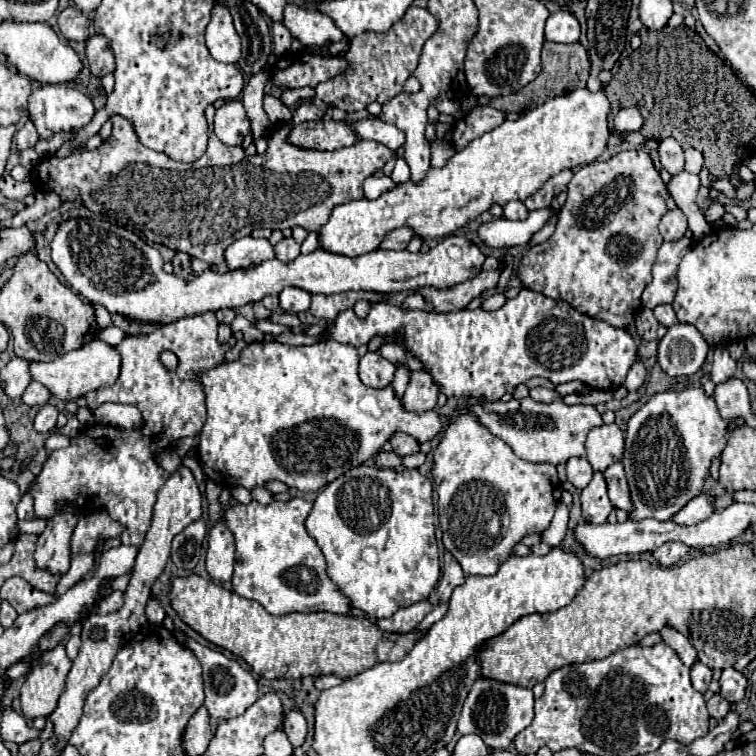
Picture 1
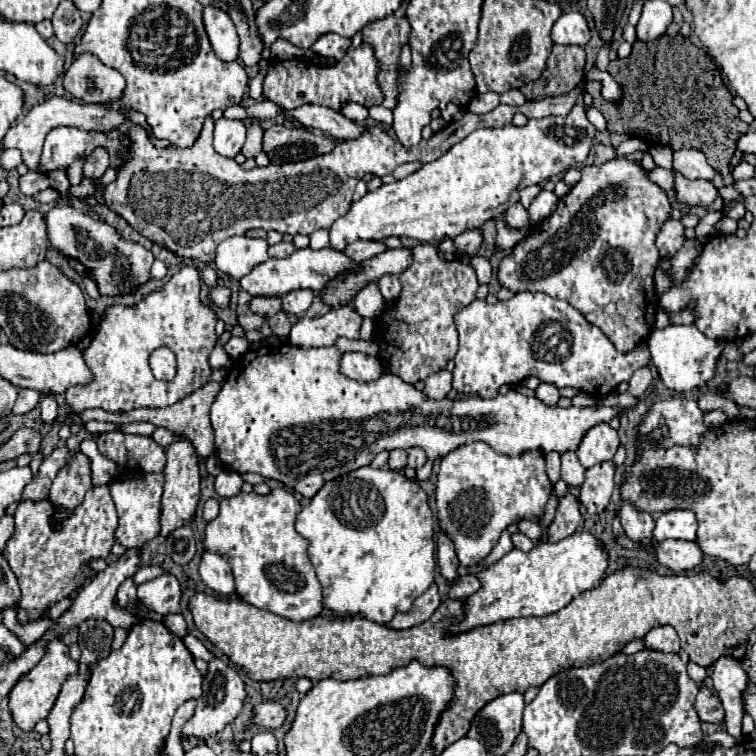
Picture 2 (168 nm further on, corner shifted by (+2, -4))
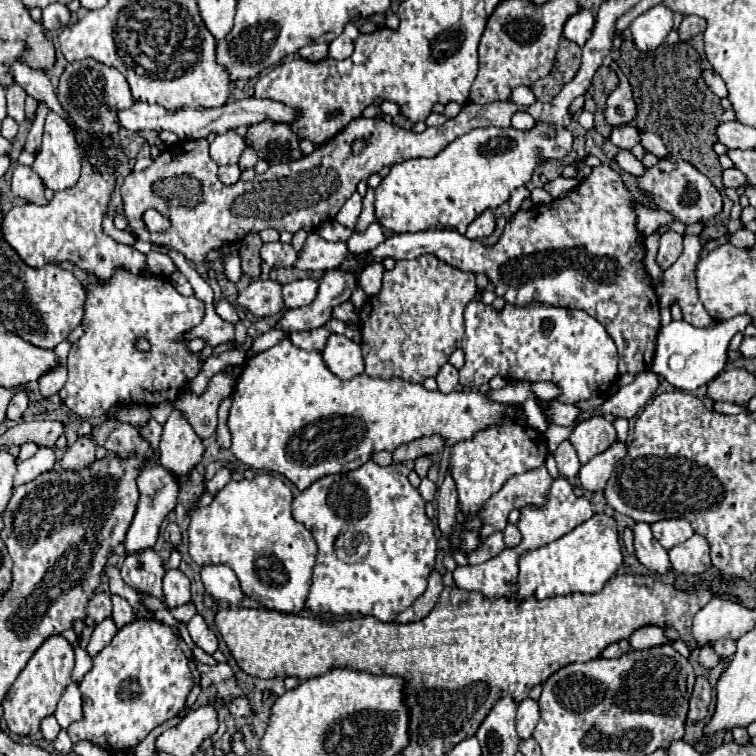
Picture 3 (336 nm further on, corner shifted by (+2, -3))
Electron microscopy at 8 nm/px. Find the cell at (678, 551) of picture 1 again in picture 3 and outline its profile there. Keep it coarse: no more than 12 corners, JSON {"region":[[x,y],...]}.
{"region":[[693,534],[669,550],[673,570],[701,574],[711,566],[709,544]]}

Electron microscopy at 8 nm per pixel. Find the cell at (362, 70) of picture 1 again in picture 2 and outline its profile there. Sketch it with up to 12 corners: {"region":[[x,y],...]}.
{"region":[[389,15],[363,27],[379,59],[387,109],[399,95],[399,53],[409,21]]}

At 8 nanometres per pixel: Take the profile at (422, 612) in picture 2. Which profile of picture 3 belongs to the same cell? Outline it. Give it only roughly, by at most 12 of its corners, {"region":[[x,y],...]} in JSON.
{"region":[[431,572],[427,590],[395,618],[419,622],[433,610],[441,590],[439,572]]}

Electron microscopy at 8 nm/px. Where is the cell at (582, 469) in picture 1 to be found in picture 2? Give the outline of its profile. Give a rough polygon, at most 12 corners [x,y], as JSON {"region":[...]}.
{"region":[[575,451],[561,453],[561,479],[579,487],[583,465]]}

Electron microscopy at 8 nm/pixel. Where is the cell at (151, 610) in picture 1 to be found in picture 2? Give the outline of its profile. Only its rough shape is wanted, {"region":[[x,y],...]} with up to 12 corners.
{"region":[[161,575],[137,587],[159,615],[181,611],[181,585]]}

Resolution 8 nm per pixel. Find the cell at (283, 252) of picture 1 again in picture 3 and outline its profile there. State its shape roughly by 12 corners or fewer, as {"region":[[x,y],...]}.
{"region":[[263,244],[261,258],[271,268],[289,268],[299,254],[291,244]]}

